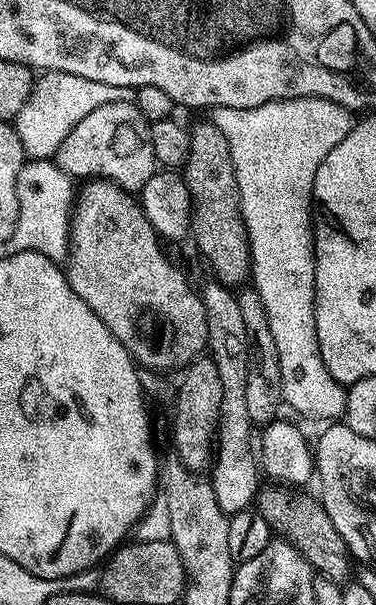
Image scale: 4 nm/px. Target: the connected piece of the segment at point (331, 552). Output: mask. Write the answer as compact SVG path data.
M286 485L270 486L274 487L263 486L257 492L256 509L264 517L264 521L268 521L271 532L296 548L315 572L330 580L345 582L349 578L347 575L351 563L349 548L336 531L321 502L315 496L312 498L304 493L296 493L294 491L297 490Z

